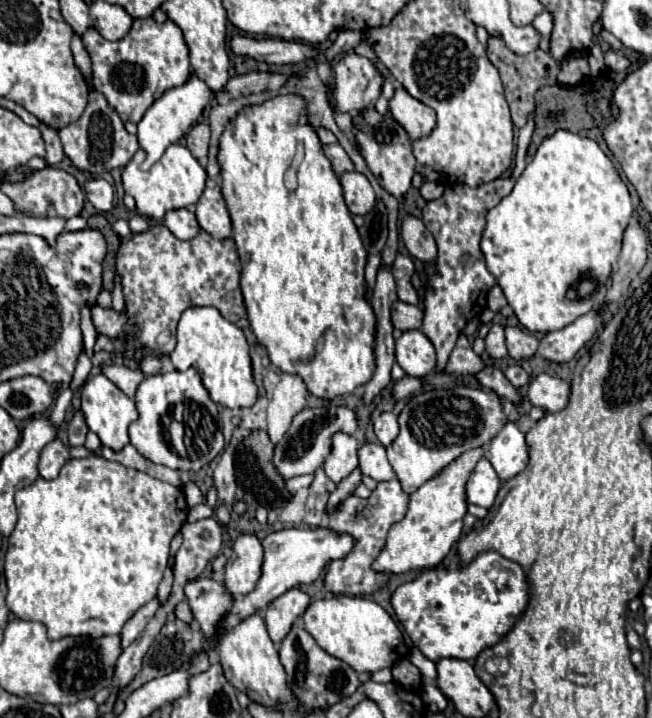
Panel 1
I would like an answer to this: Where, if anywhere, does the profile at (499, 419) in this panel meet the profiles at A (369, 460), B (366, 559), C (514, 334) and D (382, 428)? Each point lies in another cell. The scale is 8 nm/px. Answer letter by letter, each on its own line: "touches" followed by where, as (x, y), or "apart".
A: touches (389, 463)
B: touches (401, 486)
C: apart
D: touches (398, 433)

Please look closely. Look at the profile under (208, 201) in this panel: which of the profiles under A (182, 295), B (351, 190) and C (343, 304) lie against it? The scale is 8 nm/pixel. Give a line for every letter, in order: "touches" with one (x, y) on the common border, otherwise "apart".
A: touches (214, 236)
B: apart
C: touches (227, 210)

